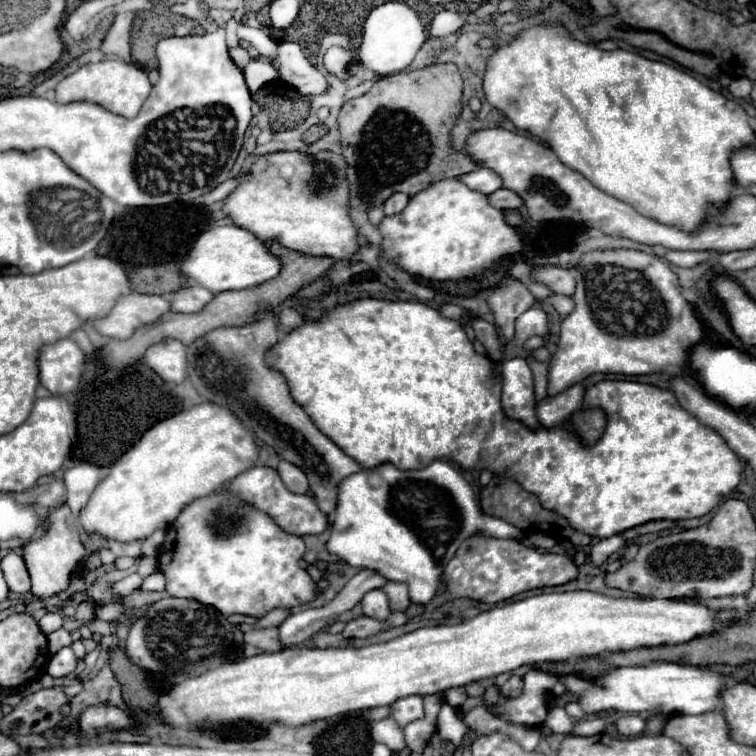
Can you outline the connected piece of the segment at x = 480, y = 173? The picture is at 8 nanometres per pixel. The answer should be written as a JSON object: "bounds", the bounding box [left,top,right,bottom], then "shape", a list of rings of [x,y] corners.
{"bounds":[459,168,501,194],"shape":[[[475,168],[475,172],[467,172],[459,176],[459,180],[481,194],[491,194],[501,186],[501,178],[489,168]]]}

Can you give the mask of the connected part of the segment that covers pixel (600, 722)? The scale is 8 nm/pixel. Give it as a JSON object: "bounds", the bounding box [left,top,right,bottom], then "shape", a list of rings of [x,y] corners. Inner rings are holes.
{"bounds":[573,718,605,736],"shape":[[[585,718],[585,720],[577,720],[573,726],[573,734],[577,736],[593,736],[593,734],[601,734],[601,730],[605,728],[605,718]]]}

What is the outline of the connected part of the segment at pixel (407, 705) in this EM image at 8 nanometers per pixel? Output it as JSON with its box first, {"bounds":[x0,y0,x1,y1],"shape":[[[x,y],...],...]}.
{"bounds":[391,696,423,726],"shape":[[[407,696],[391,704],[393,712],[391,718],[399,722],[399,726],[407,726],[411,720],[417,720],[423,716],[423,698],[421,696]]]}

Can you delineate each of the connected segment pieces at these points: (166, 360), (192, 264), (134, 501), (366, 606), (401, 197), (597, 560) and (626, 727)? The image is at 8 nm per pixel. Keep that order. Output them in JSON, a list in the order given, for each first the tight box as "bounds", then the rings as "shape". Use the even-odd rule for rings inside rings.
[{"bounds":[143,340,187,384],"shape":[[[163,340],[163,344],[153,344],[143,354],[143,362],[153,368],[165,382],[179,384],[187,376],[185,346],[179,344],[179,340]]]},{"bounds":[179,226,281,294],"shape":[[[217,226],[203,230],[195,242],[191,244],[187,256],[179,262],[181,274],[187,280],[199,282],[203,288],[211,290],[213,294],[225,290],[243,290],[257,286],[273,276],[279,274],[281,262],[273,254],[267,252],[265,244],[257,240],[251,232],[239,226]]]},{"bounds":[79,404,257,542],"shape":[[[199,404],[183,410],[149,428],[125,454],[121,454],[109,468],[109,474],[97,484],[89,502],[79,512],[79,522],[87,534],[97,534],[107,540],[133,542],[151,536],[155,530],[169,528],[185,504],[199,496],[215,492],[219,486],[231,482],[241,472],[249,470],[257,460],[257,446],[253,434],[245,430],[241,420],[217,404]]]},{"bounds":[361,588,391,620],"shape":[[[379,588],[371,590],[371,592],[367,592],[367,596],[363,596],[361,608],[363,608],[365,616],[377,618],[377,620],[383,620],[383,618],[387,618],[391,614],[387,594],[383,590],[379,590]]]},{"bounds":[385,192,409,216],"shape":[[[397,192],[395,196],[391,196],[391,198],[385,202],[385,216],[395,216],[395,214],[403,212],[403,208],[407,206],[407,202],[409,202],[409,196]]]},{"bounds":[589,534,625,566],"shape":[[[619,534],[615,536],[609,536],[609,538],[603,538],[595,544],[591,544],[591,550],[589,550],[589,562],[593,566],[601,566],[613,552],[617,552],[619,548],[625,546],[625,538],[621,538]]]},{"bounds":[615,714,645,736],"shape":[[[629,714],[629,716],[617,718],[615,726],[623,736],[639,736],[645,730],[645,720],[641,720],[641,716],[637,714]]]}]

